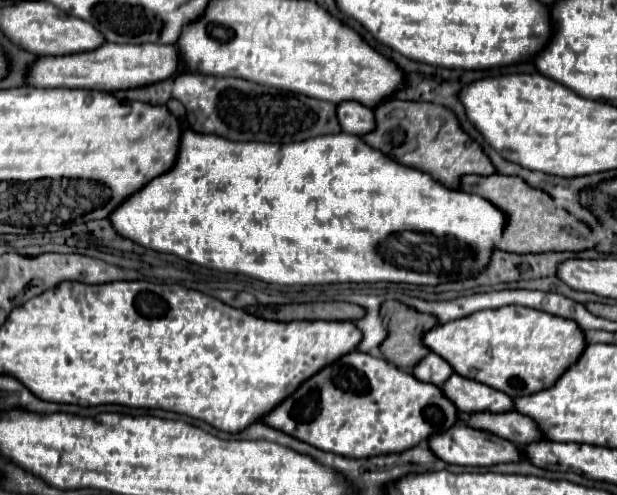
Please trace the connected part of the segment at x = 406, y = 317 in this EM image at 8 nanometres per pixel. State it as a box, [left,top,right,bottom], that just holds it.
[380,300,438,372]

